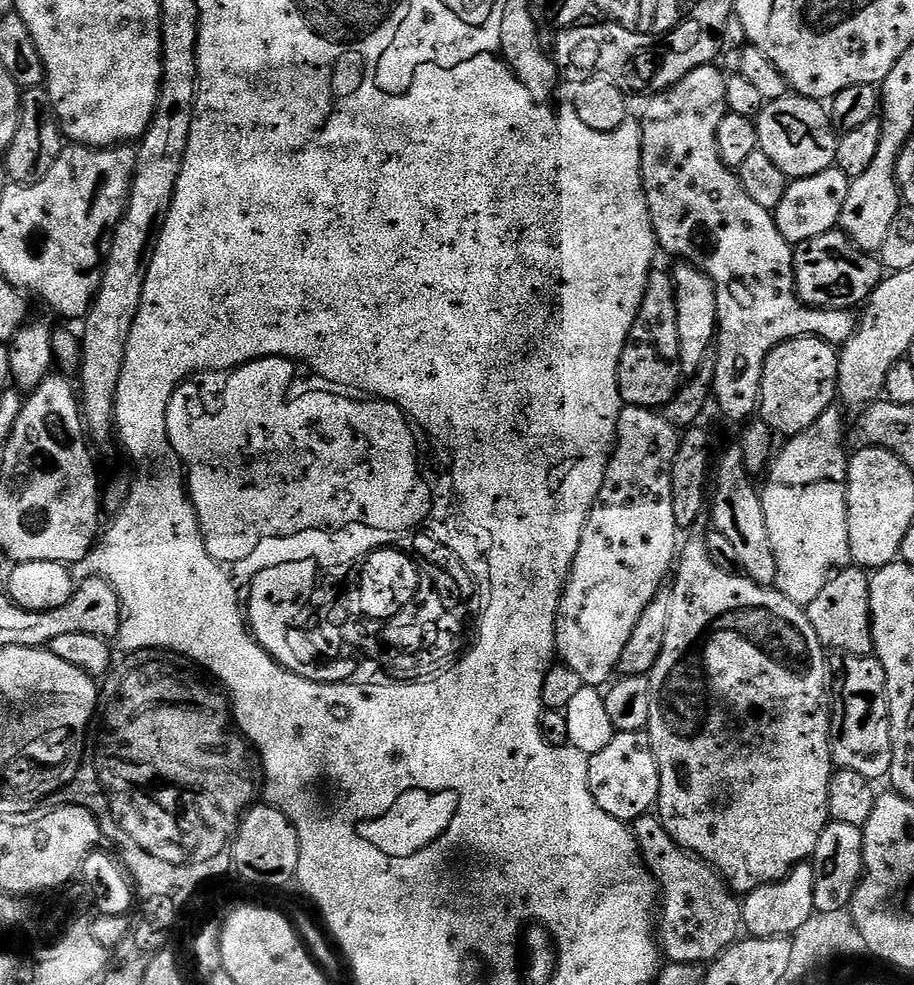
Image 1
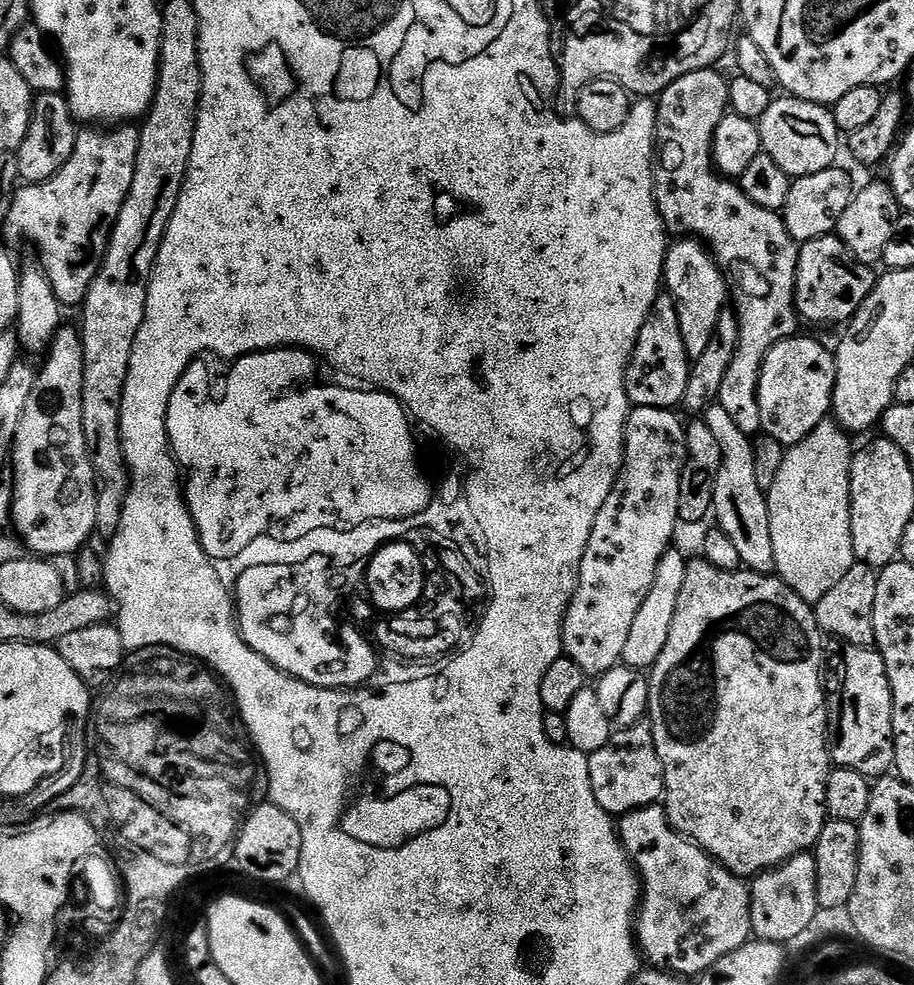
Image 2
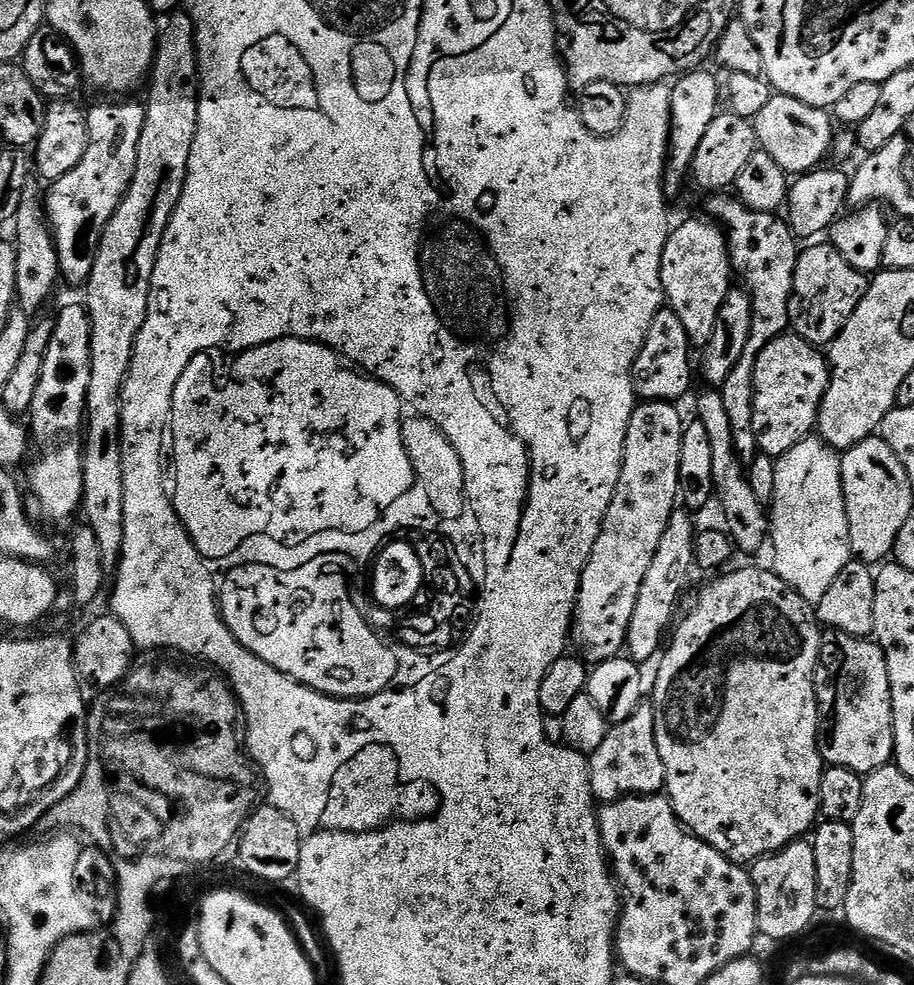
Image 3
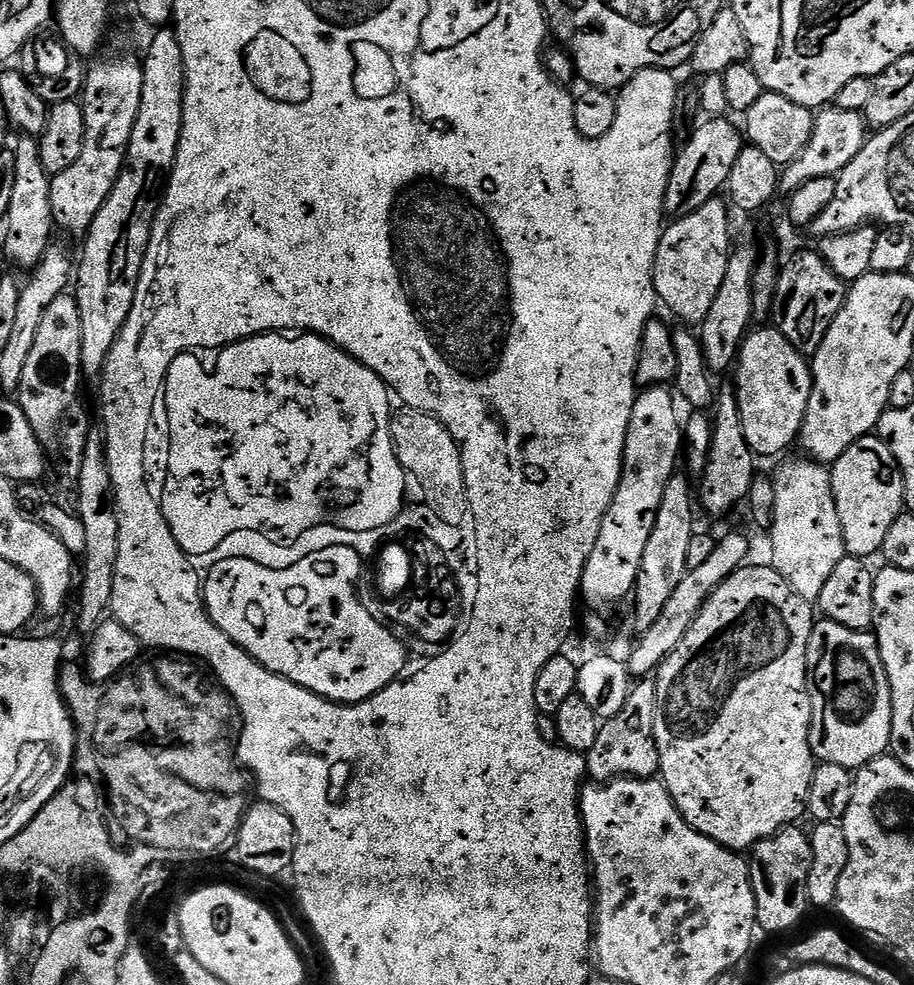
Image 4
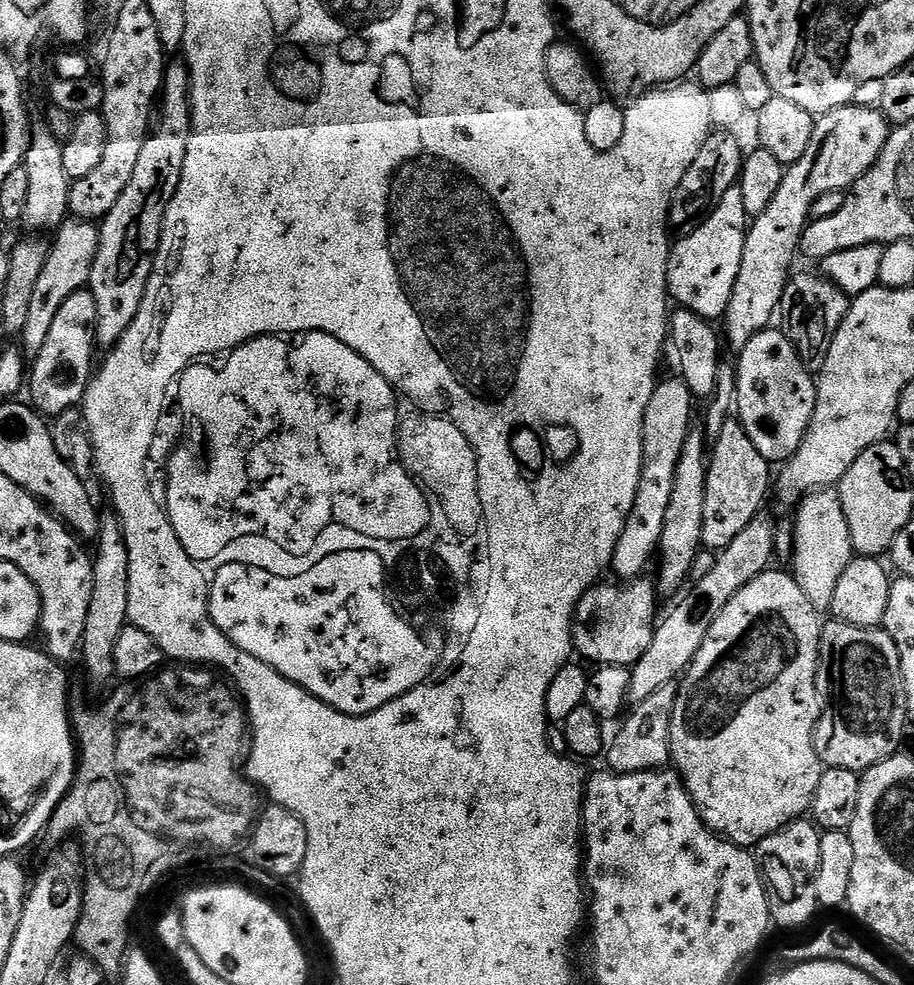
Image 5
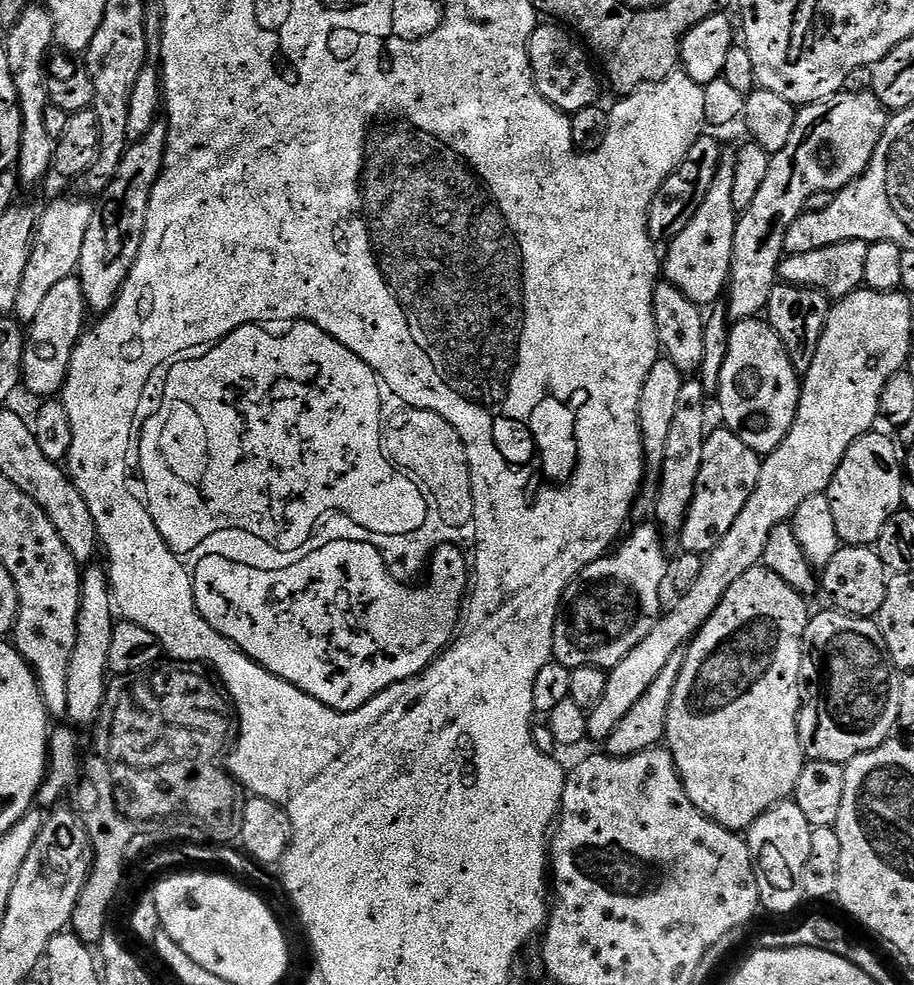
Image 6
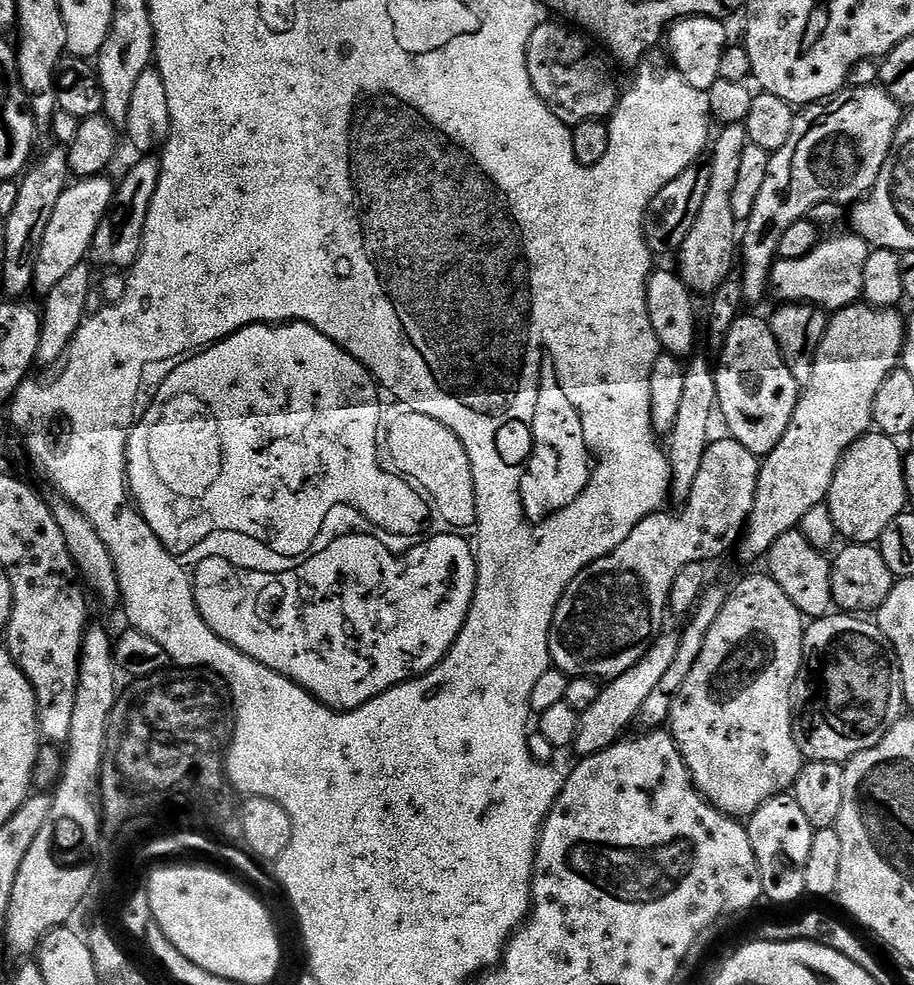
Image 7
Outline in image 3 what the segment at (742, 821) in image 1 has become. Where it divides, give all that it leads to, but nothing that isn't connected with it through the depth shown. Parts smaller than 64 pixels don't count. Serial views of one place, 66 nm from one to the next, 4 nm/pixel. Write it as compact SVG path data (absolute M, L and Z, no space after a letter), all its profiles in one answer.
M768 570L764 580L748 580L744 572L727 572L720 574L725 576L717 575L713 584L708 584L701 590L696 605L689 610L688 617L677 626L676 633L672 636L672 645L663 649L659 657L660 669L656 672L656 681L653 684L651 681L650 684L650 719L654 722L654 734L658 742L658 754L662 754L662 766L666 766L666 795L671 800L672 809L676 811L680 823L693 836L714 846L714 850L718 850L735 864L748 866L759 856L769 856L771 852L785 848L791 840L807 837L820 816L818 790L826 761L821 745L816 745L816 735L820 732L820 708L816 705L816 684L812 681L812 675L816 672L816 659L820 656L819 650L816 649L820 640L816 637L818 621L813 605L806 603L789 584L782 582L782 578L776 575L775 571Z

